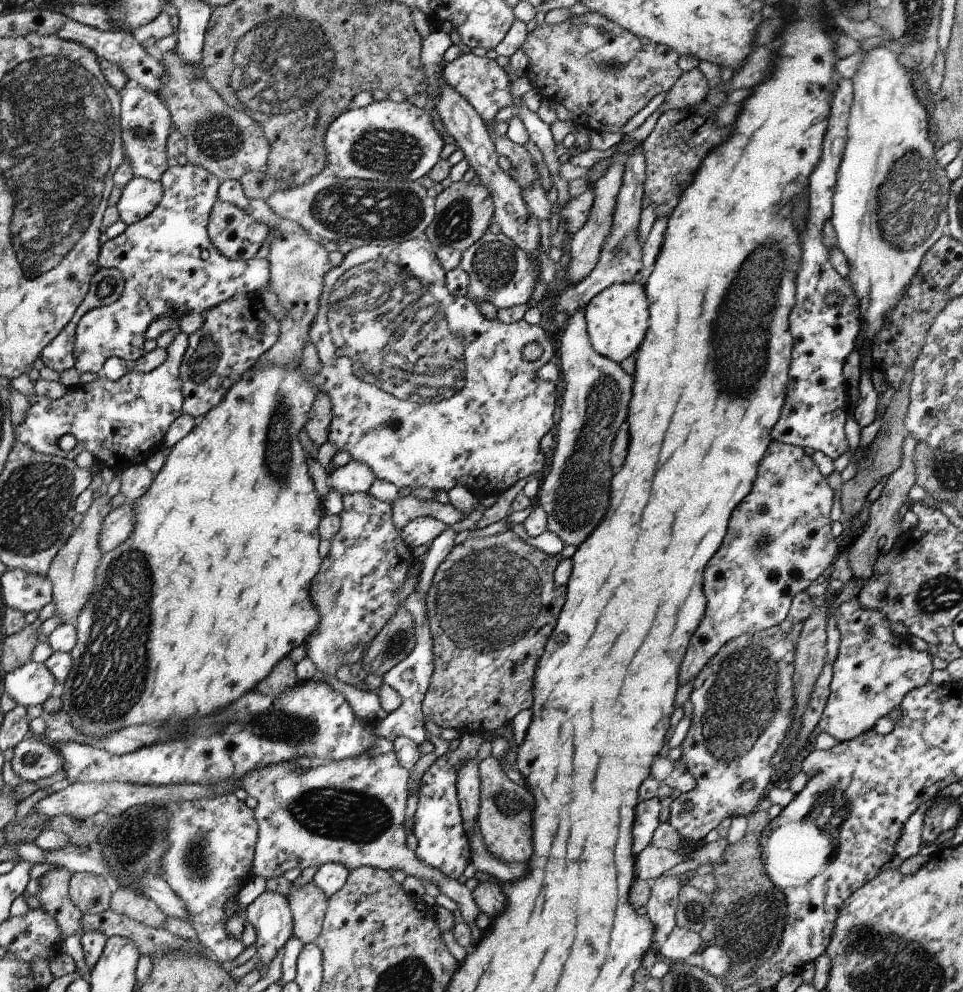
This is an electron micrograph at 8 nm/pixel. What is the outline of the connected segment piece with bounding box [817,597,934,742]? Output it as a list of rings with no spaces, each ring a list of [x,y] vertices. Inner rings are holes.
[[[856,597],[841,605],[835,618],[841,634],[839,653],[833,662],[831,693],[817,725],[818,730],[842,742],[874,729],[880,718],[900,708],[908,692],[930,683],[934,669],[928,651],[915,650],[890,632],[887,616],[878,610],[863,609]]]

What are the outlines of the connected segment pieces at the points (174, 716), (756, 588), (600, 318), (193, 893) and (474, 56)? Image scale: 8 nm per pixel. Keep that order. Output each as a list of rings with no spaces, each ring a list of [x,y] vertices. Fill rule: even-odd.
[[[301,364],[296,367],[254,366],[229,387],[228,393],[217,407],[198,420],[186,436],[182,436],[167,450],[167,459],[155,475],[149,491],[132,503],[137,513],[137,527],[129,540],[125,540],[120,547],[102,557],[100,567],[97,568],[97,587],[74,622],[77,643],[69,652],[73,658],[73,665],[64,683],[61,710],[71,718],[75,731],[81,732],[85,737],[101,739],[126,727],[143,724],[166,725],[173,720],[190,721],[208,717],[229,707],[229,704],[248,691],[256,689],[257,684],[264,680],[282,659],[304,644],[304,640],[317,630],[320,613],[312,604],[309,588],[322,562],[318,554],[318,524],[321,524],[322,506],[310,478],[308,453],[298,439],[298,433],[303,430],[316,397],[316,390],[311,386],[308,374]]]
[[[776,441],[768,445],[750,494],[732,513],[726,544],[722,542],[714,554],[714,564],[706,568],[706,618],[702,620],[702,628],[698,628],[698,636],[694,636],[694,644],[690,644],[690,652],[686,652],[686,660],[682,660],[682,684],[696,679],[729,640],[780,624],[788,616],[797,594],[832,566],[836,556],[836,540],[830,530],[834,491],[826,479],[802,447]]]
[[[639,282],[614,283],[589,300],[585,306],[585,319],[588,324],[589,340],[594,350],[620,363],[640,348],[648,334],[648,290]]]
[[[233,792],[226,795],[215,795],[213,799],[202,799],[197,801],[183,801],[182,803],[164,803],[162,804],[167,808],[167,812],[170,812],[169,828],[167,832],[167,839],[171,844],[169,851],[165,854],[165,863],[163,864],[163,870],[165,872],[164,879],[170,885],[170,888],[174,892],[183,898],[186,906],[191,912],[191,922],[194,930],[197,932],[197,940],[200,941],[206,948],[206,952],[209,953],[220,964],[230,964],[232,960],[236,960],[240,954],[245,950],[242,940],[236,940],[227,933],[228,914],[226,914],[226,908],[228,904],[234,902],[230,901],[230,898],[234,898],[238,894],[238,890],[242,888],[242,882],[250,880],[252,878],[253,860],[256,857],[256,844],[260,835],[260,825],[257,823],[256,813],[254,810],[250,810],[244,802],[240,802]]]
[[[473,51],[446,63],[443,75],[447,83],[476,109],[487,128],[490,123],[494,122],[494,116],[498,110],[512,106],[508,74],[496,64],[495,58],[489,59],[482,52]]]

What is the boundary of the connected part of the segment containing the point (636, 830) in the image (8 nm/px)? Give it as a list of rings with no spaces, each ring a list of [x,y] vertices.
[[[658,798],[649,799],[637,804],[636,822],[633,824],[633,852],[641,854],[650,846],[654,830],[660,826],[660,801]]]

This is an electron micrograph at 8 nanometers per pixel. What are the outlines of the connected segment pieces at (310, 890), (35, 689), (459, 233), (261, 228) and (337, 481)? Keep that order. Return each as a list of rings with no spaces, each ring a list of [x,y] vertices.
[[[313,882],[299,890],[293,884],[288,895],[293,907],[296,937],[304,945],[314,943],[323,927],[328,897]]]
[[[32,660],[5,676],[6,692],[26,708],[44,704],[56,683],[55,676],[44,663]]]
[[[452,183],[435,197],[435,215],[422,237],[430,240],[437,248],[449,246],[464,252],[488,231],[493,220],[494,205],[489,190],[482,184]]]
[[[218,200],[209,220],[209,239],[230,260],[253,259],[264,244],[270,227],[238,208]]]
[[[352,459],[329,474],[327,482],[343,495],[346,493],[366,493],[377,478],[369,464]]]

